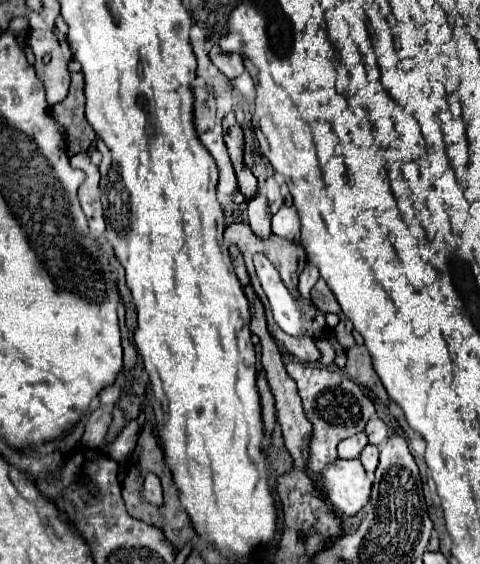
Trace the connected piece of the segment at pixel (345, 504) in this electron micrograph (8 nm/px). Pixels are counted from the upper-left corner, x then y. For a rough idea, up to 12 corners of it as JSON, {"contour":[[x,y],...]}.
{"contour":[[359,458],[329,464],[319,490],[333,508],[355,516],[373,482]]}

